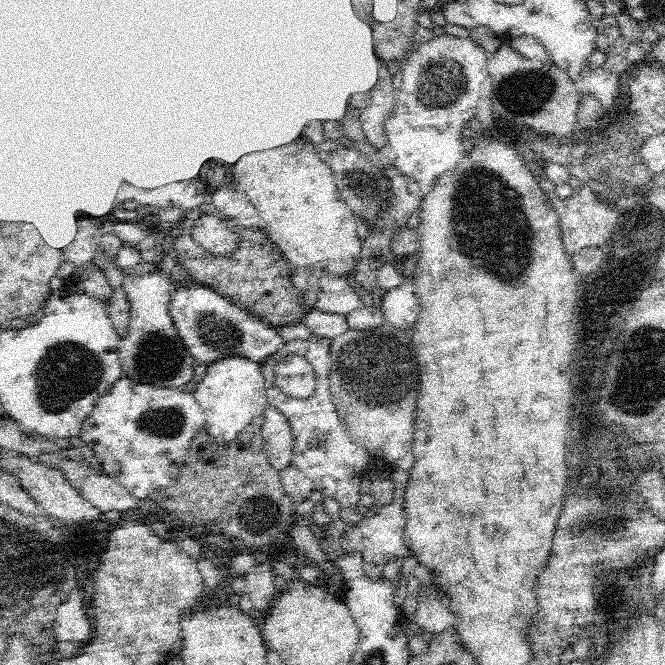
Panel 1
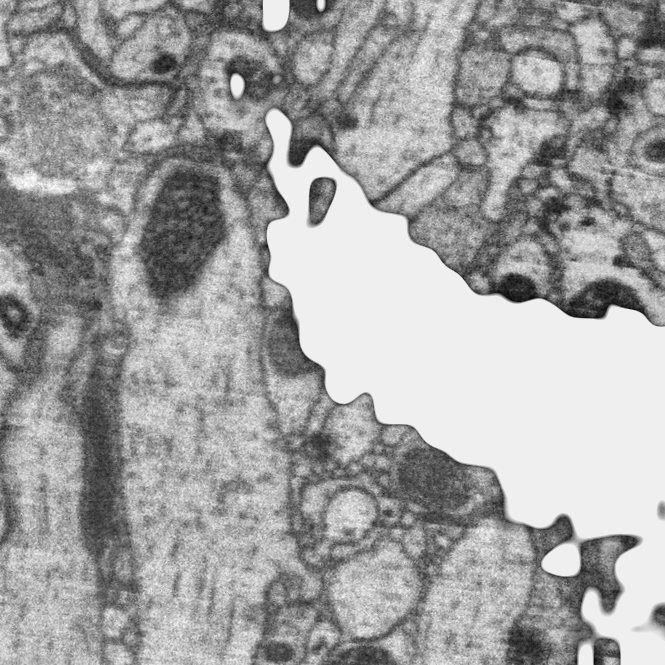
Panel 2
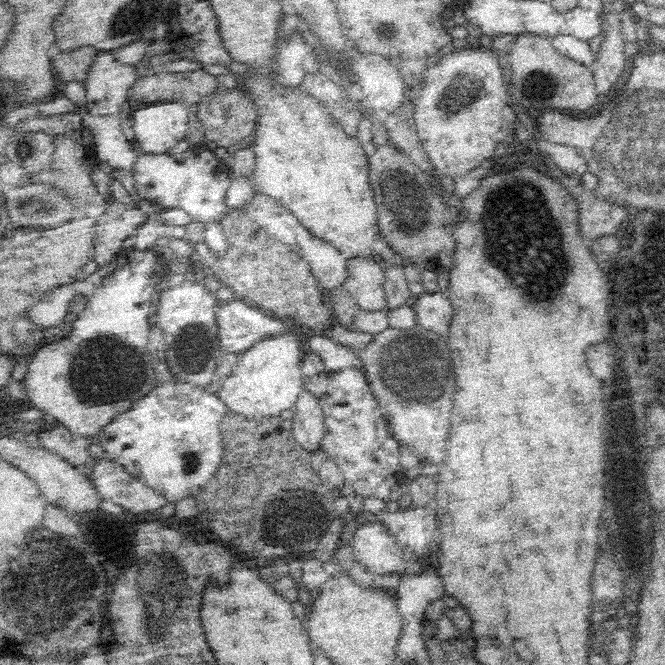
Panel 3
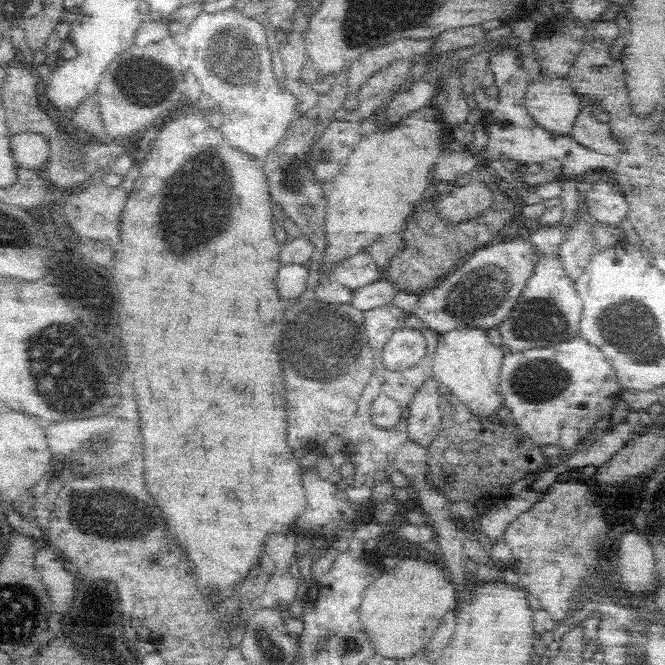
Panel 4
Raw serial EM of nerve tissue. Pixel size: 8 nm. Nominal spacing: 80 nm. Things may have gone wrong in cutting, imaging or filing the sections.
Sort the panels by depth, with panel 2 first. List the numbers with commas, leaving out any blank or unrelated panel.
2, 3, 1, 4

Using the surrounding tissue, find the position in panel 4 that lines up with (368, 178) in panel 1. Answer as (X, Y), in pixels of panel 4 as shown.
(315, 154)

